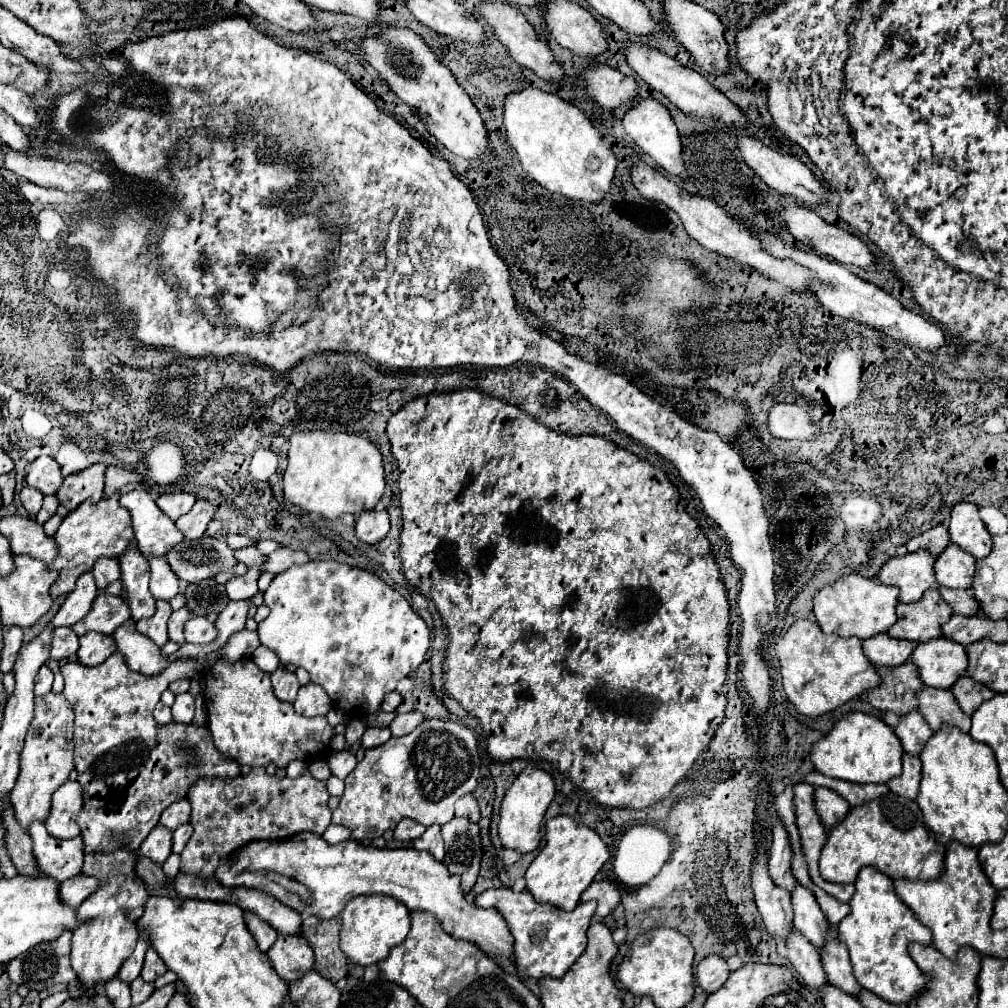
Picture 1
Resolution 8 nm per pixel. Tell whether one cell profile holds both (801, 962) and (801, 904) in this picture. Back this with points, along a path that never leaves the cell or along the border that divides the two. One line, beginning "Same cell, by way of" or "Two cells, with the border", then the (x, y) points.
Two cells, with the border (793, 927), (796, 930), (799, 930), (819, 951)

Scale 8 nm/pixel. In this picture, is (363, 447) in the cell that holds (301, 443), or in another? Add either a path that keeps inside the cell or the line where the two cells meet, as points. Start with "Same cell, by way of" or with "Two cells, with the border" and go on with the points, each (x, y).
Same cell, by way of (331, 459)

